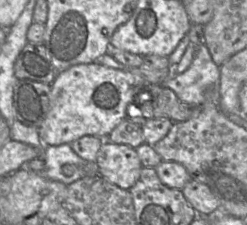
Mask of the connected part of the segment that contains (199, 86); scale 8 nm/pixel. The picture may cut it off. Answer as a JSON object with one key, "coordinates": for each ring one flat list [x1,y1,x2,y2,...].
{"coordinates":[[191,23,188,37,196,51,191,65,184,72,173,74,163,86,173,90,181,102,201,106,205,91,219,81,219,72,205,44,204,25]]}

